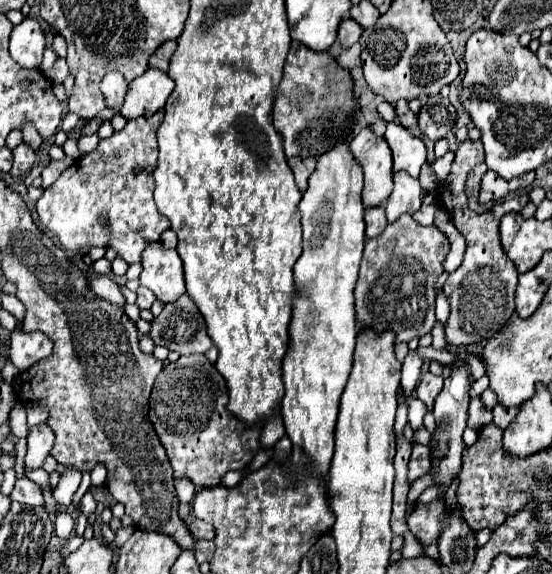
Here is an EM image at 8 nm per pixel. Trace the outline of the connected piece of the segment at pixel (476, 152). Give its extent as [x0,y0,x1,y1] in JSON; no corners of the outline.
[438,139,528,347]

